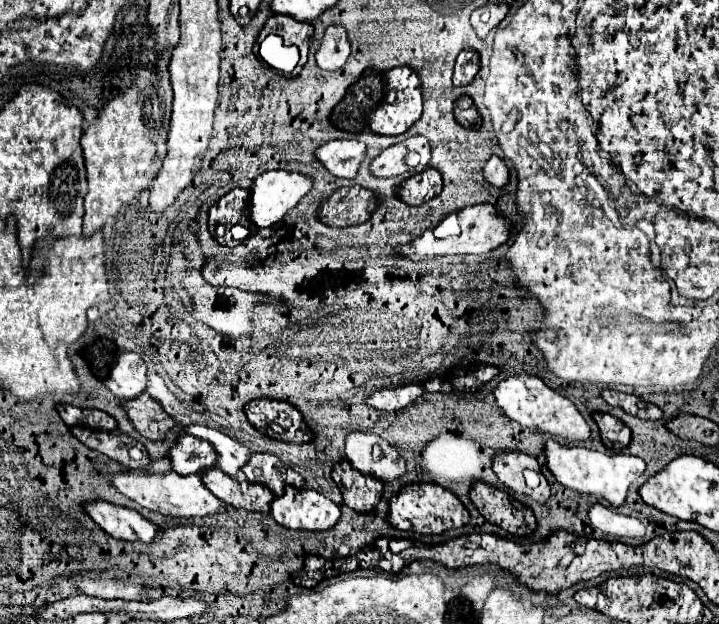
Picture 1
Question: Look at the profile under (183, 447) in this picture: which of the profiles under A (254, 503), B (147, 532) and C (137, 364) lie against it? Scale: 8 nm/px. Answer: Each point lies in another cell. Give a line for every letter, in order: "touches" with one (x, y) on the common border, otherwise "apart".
A: touches (209, 468)
B: apart
C: apart

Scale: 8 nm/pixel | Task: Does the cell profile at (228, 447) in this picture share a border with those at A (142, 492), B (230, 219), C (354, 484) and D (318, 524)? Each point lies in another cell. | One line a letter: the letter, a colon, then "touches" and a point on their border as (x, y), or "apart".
A: apart
B: apart
C: apart
D: apart

